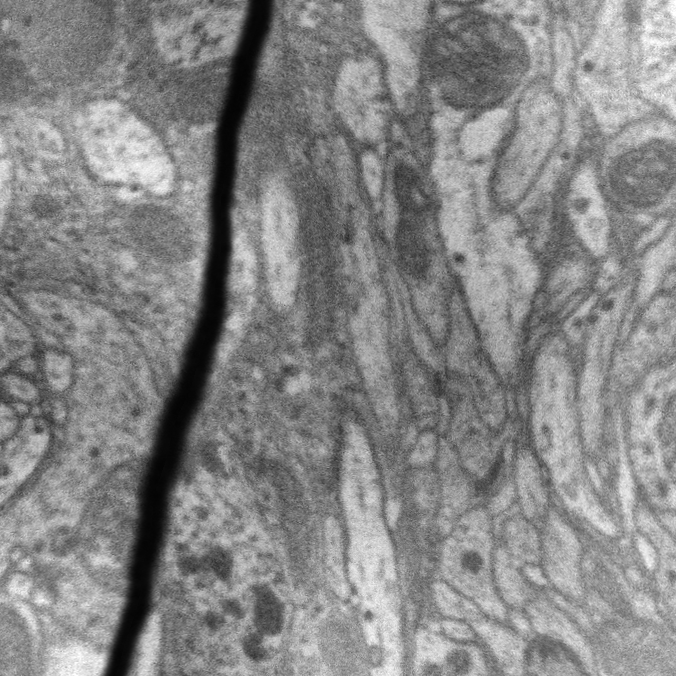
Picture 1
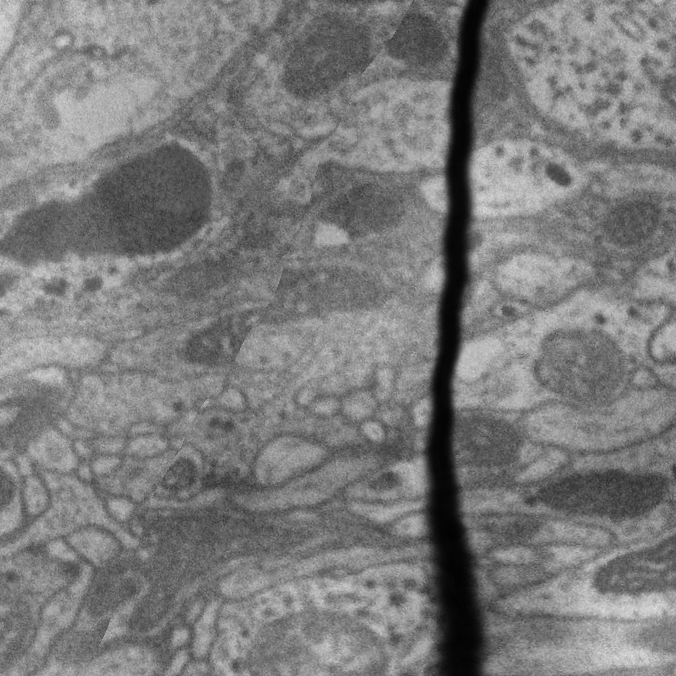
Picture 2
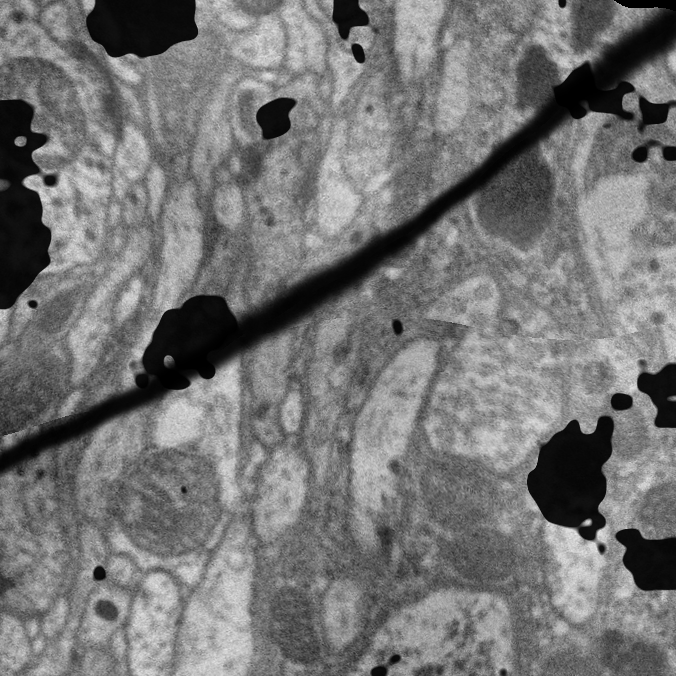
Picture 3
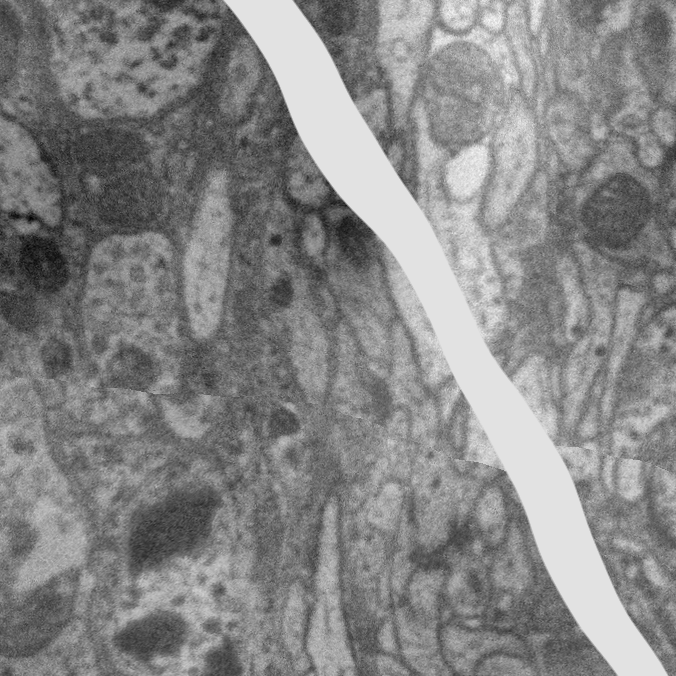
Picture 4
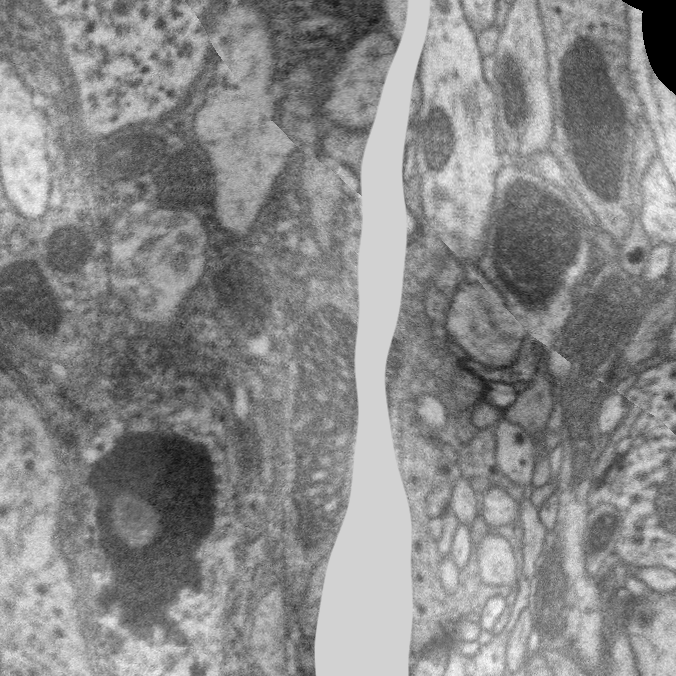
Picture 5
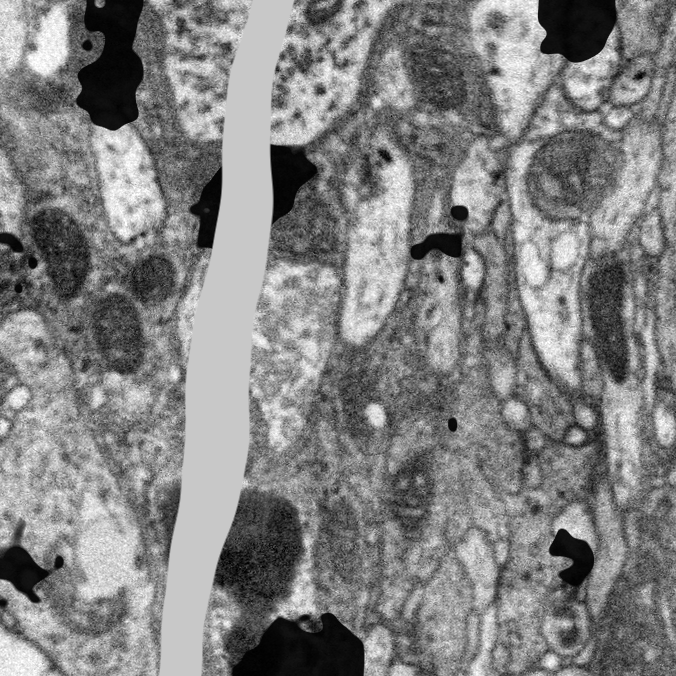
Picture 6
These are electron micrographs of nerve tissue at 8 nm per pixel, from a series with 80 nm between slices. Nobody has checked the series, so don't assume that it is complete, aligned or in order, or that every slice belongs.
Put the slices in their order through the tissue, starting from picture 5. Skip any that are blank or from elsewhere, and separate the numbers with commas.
5, 2, 6, 3, 4, 1

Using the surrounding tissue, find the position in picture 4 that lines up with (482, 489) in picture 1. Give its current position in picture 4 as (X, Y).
(436, 546)

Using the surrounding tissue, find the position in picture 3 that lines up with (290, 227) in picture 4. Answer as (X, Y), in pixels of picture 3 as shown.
(311, 418)

